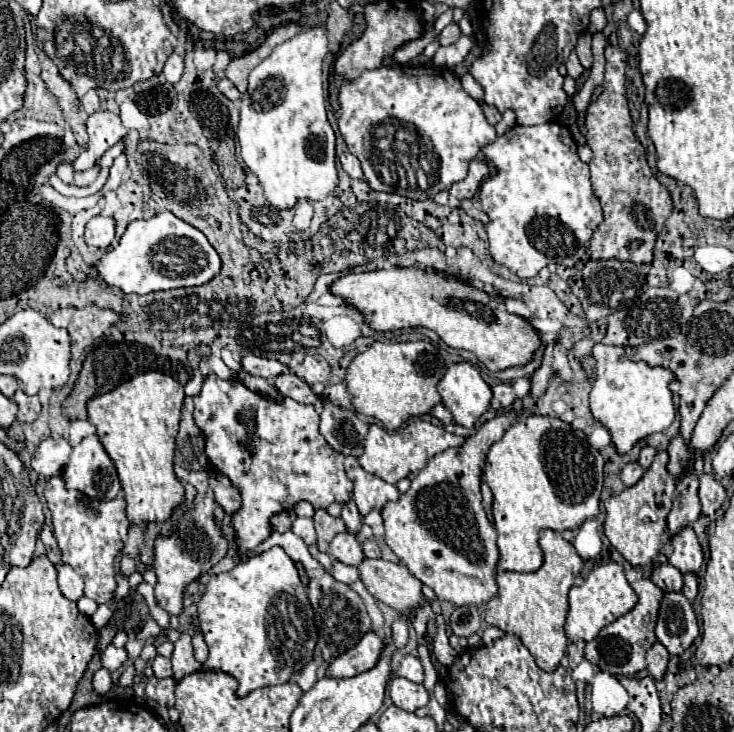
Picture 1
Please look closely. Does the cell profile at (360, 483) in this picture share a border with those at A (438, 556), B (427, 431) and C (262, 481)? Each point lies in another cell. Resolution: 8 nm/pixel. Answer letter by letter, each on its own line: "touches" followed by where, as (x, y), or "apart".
A: touches (389, 501)
B: touches (376, 476)
C: touches (351, 482)

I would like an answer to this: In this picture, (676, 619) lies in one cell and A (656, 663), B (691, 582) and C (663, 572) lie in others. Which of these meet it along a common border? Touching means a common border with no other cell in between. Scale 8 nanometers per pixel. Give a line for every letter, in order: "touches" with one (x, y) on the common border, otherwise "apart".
A: touches (664, 646)
B: touches (685, 596)
C: touches (671, 590)

